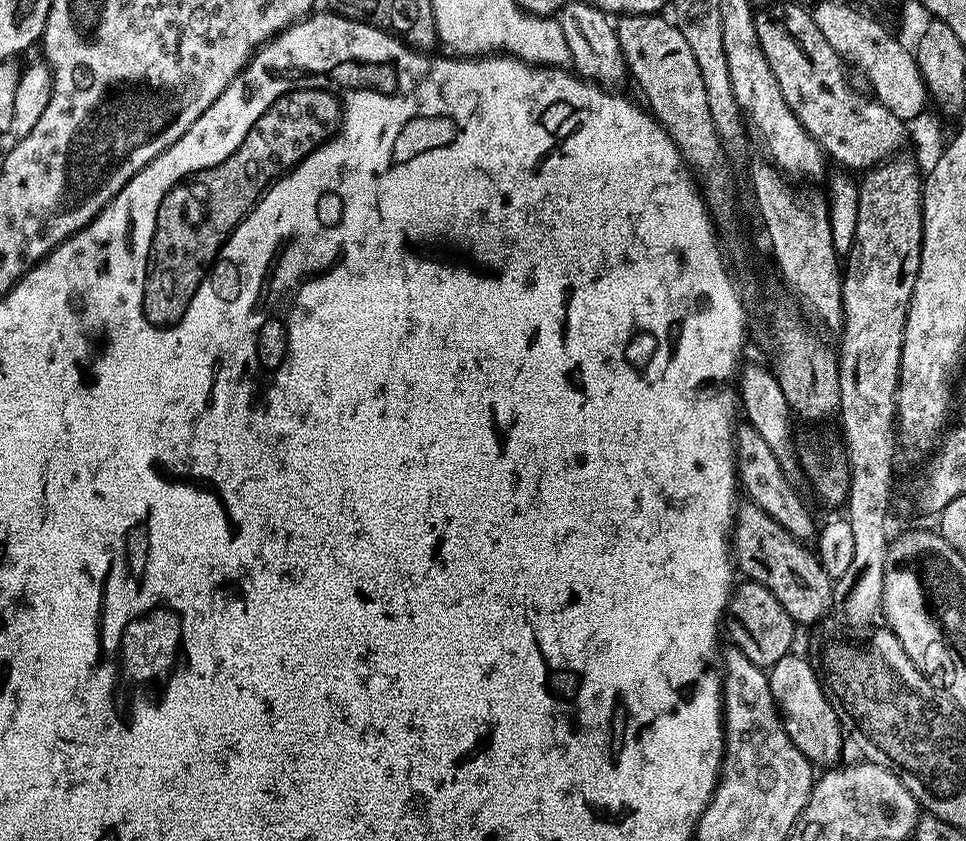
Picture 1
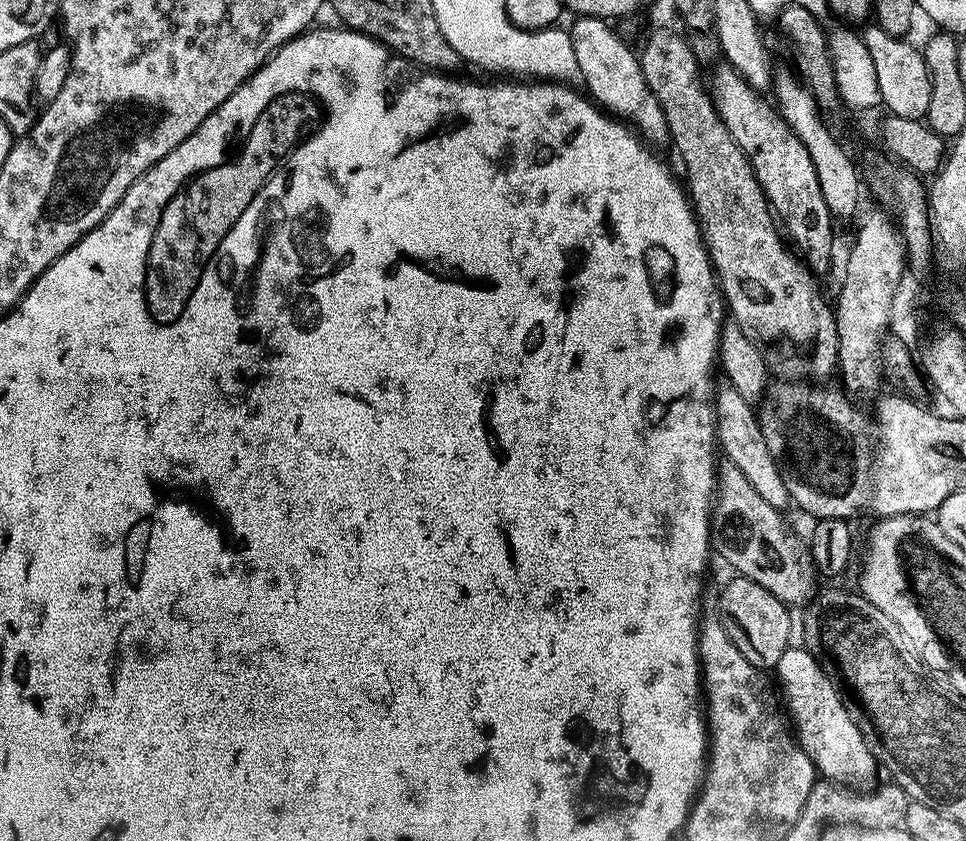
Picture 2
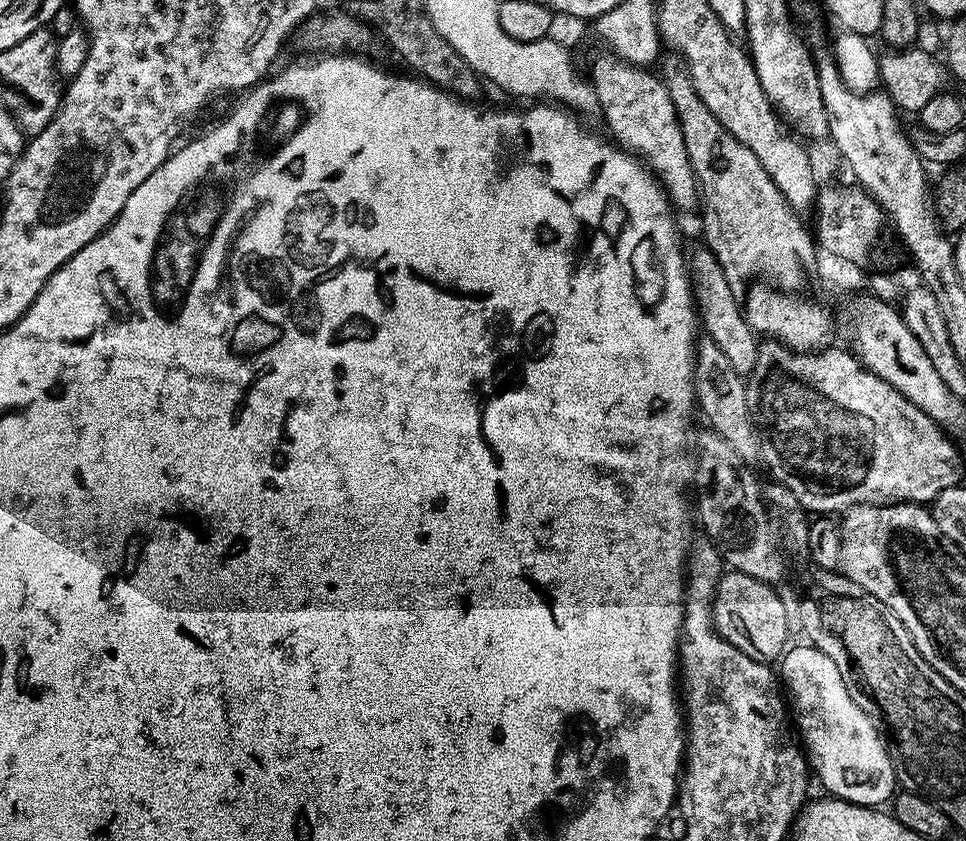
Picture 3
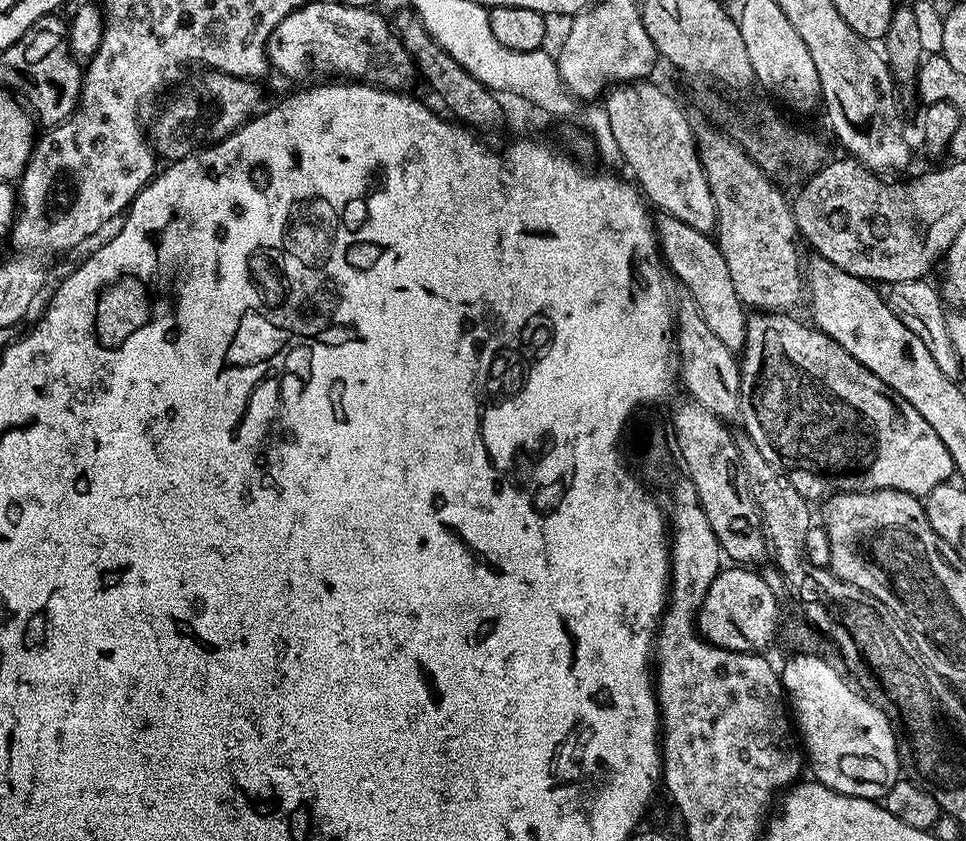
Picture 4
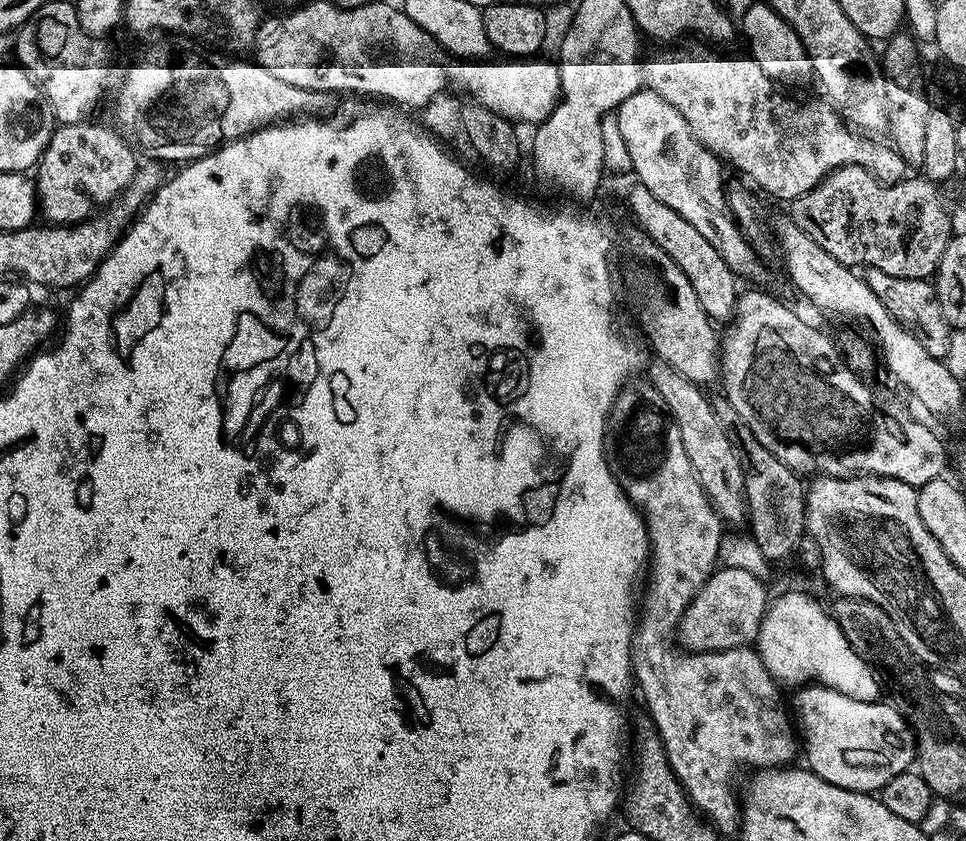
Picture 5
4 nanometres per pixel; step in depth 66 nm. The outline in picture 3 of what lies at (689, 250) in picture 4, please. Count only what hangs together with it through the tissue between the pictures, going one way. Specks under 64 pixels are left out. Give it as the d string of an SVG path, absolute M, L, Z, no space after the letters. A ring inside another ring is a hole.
M699 246L690 252L690 279L694 289L694 302L698 307L698 318L702 323L702 328L706 331L707 339L712 340L722 354L726 354L726 359L730 366L740 376L745 378L752 375L754 366L758 362L757 333L752 331L749 324L744 321L744 312L740 309L740 303L734 298L734 290L730 290L730 282L726 274L722 274L722 266L718 258L707 246Z

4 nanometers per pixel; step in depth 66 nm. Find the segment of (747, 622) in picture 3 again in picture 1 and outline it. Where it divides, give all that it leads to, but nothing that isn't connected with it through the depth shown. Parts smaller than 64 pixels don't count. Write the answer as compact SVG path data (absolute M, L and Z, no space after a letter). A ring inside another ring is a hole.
M745 579L744 584L737 583L732 589L732 596L728 600L726 613L726 632L732 635L731 643L750 658L758 667L771 670L791 650L795 624L792 623L790 614L782 610L782 602L766 590L758 582Z

